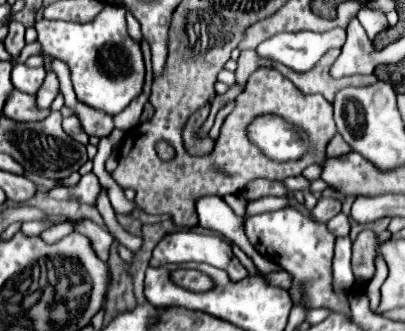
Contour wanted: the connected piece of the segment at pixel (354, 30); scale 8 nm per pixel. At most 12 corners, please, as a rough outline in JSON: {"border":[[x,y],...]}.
{"border":[[358,18],[330,74],[372,74],[376,50]]}

